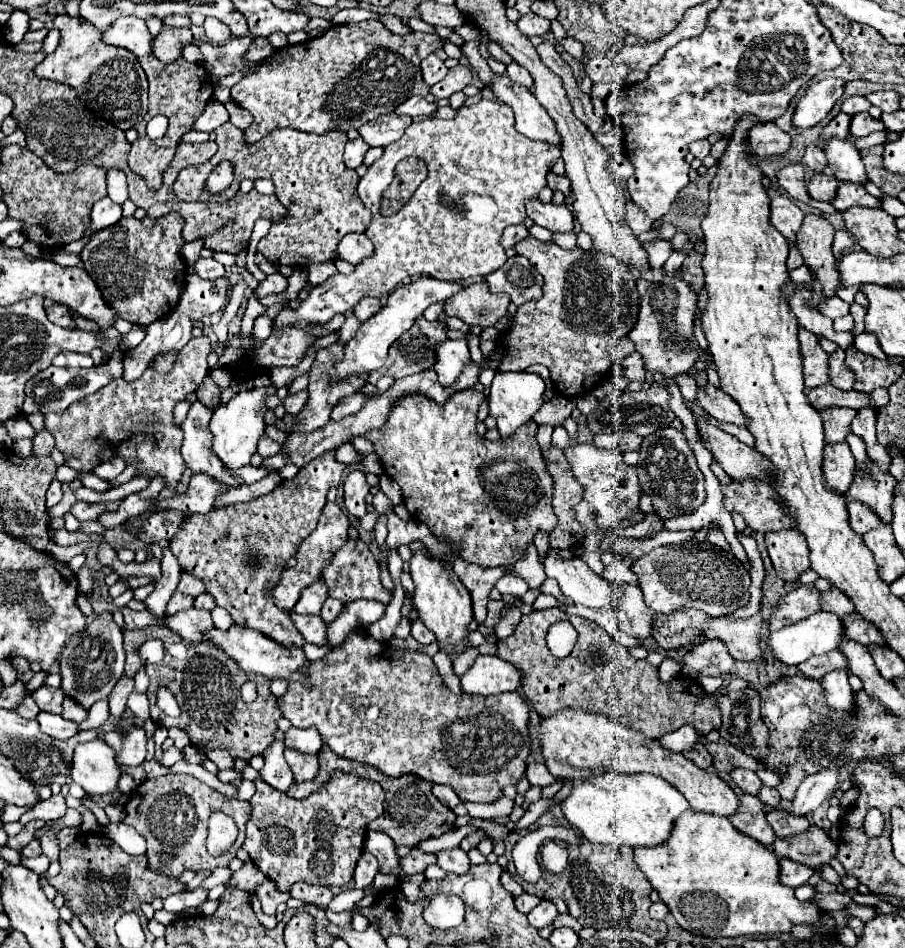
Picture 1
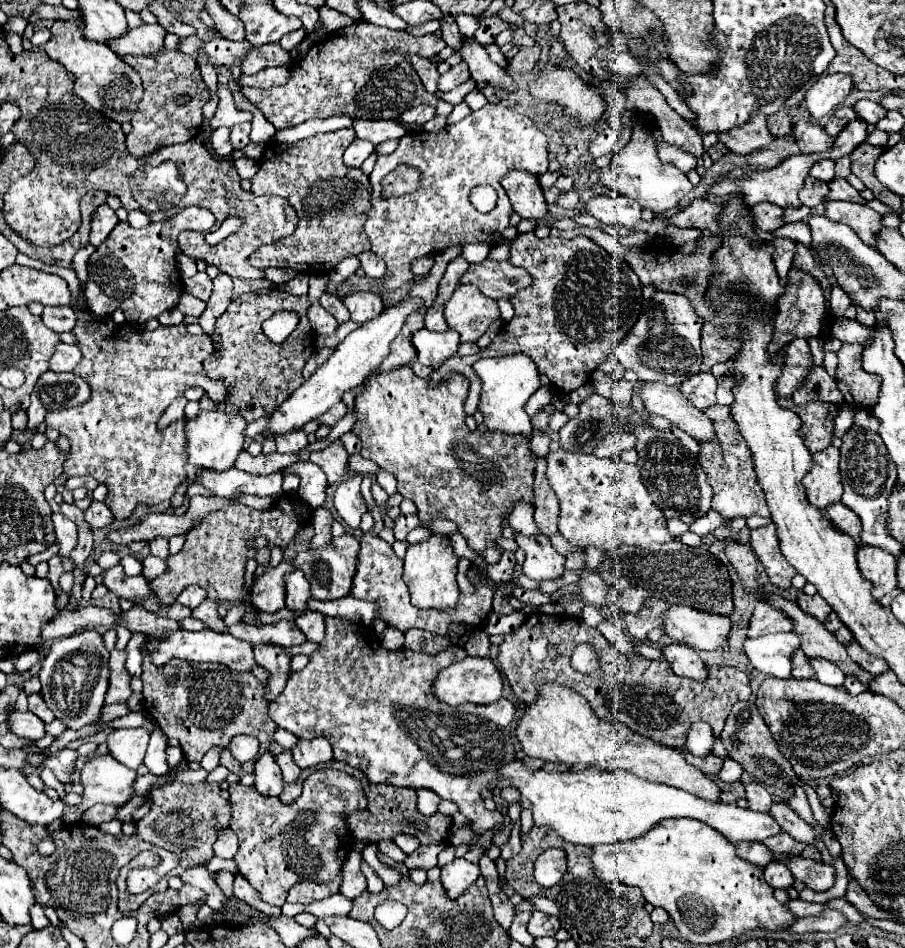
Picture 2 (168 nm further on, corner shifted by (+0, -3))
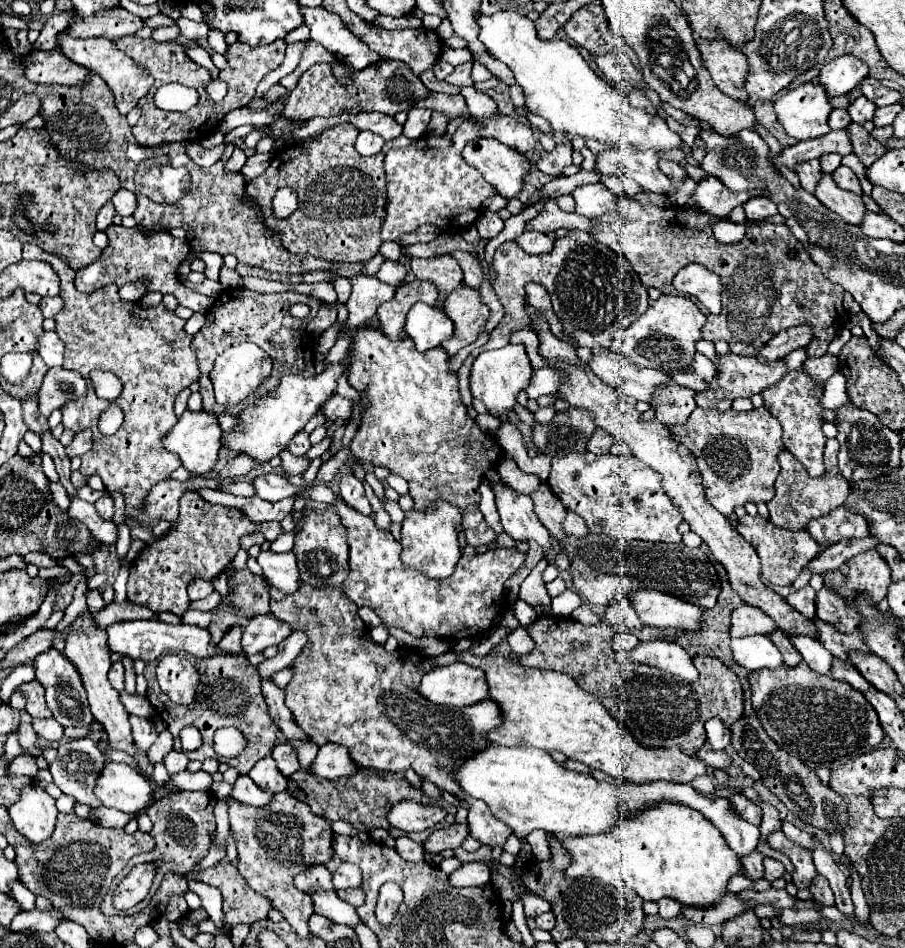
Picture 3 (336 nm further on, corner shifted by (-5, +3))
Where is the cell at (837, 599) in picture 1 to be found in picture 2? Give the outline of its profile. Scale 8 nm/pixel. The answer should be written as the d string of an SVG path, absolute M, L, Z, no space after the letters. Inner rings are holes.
M798 592L796 604L798 604L802 610L806 610L808 614L812 614L812 616L814 616L816 620L820 620L820 622L826 622L828 614L832 612L832 606L830 606L820 594L808 596L808 594L804 594L804 592Z

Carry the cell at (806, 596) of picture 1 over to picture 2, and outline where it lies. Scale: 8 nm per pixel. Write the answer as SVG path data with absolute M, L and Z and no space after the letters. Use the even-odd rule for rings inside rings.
M758 602L752 614L748 638L756 638L762 634L770 634L770 632L788 632L792 628L794 628L794 622L790 620L786 612L782 612L780 608L768 602Z

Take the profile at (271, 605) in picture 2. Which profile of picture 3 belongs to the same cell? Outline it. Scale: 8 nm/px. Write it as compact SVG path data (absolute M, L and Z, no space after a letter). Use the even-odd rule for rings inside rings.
M233 564L225 570L233 588L221 604L229 604L235 608L233 614L217 616L207 626L211 634L211 644L219 644L219 640L233 626L245 626L245 620L257 614L269 614L269 582L265 578L253 576L247 568L237 570Z

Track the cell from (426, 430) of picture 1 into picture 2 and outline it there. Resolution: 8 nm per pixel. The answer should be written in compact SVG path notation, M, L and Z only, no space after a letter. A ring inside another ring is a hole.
M404 368L404 370L396 370L396 372L392 370L388 374L374 372L374 374L368 376L366 390L356 398L356 406L354 406L354 410L356 410L356 424L352 426L352 432L362 440L362 452L360 454L364 458L372 460L372 462L378 462L378 466L382 470L386 470L386 472L390 472L390 474L394 474L398 478L398 492L404 498L414 500L414 504L418 508L418 518L424 524L424 528L428 528L430 522L434 522L434 520L452 520L458 526L458 532L466 538L468 546L472 550L476 550L478 554L482 554L484 550L496 546L496 540L502 538L502 520L508 520L508 516L512 514L512 510L514 510L514 506L518 502L526 500L530 506L534 504L534 496L532 496L534 490L532 490L532 486L534 486L534 460L536 458L534 458L534 454L532 454L532 450L528 446L528 438L524 434L496 434L496 432L482 434L482 432L470 432L466 428L466 422L464 422L464 418L466 418L464 400L468 396L468 388L470 388L470 382L464 376L460 376L460 374L452 374L446 384L440 384L438 388L430 388L426 384L426 378L418 378L418 376L412 374L412 368Z

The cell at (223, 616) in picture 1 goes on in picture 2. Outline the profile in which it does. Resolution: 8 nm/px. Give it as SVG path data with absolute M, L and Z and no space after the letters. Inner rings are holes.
M280 620L274 624L266 624L266 626L252 626L246 622L238 622L234 626L230 626L228 630L232 636L242 638L246 642L262 644L262 642L272 642L278 646L298 646L298 644L306 644L306 634L296 626L294 620Z

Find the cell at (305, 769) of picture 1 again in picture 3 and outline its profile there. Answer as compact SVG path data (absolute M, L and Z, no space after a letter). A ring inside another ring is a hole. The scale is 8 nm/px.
M281 742L273 748L271 758L277 762L277 768L281 770L283 776L291 776L293 772L299 770L299 760L297 760L297 752L289 742Z

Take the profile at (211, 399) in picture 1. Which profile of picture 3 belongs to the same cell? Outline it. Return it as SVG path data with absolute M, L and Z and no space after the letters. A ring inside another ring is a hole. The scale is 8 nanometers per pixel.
M229 288L223 290L215 304L209 308L207 312L207 322L205 326L193 336L191 340L191 350L197 354L197 362L199 362L199 394L203 396L203 410L211 412L211 414L221 414L225 412L225 408L215 402L213 398L213 384L209 380L209 372L213 368L213 360L229 346L233 344L241 344L241 342L253 342L259 348L263 348L271 360L273 360L273 372L265 378L263 383L257 388L255 397L261 398L265 396L265 392L271 392L281 376L285 374L301 374L301 376L315 376L315 368L313 368L313 360L315 360L315 342L311 338L307 338L305 326L307 320L313 318L319 310L319 300L313 296L303 296L297 292L281 292L281 294L261 294L261 292L253 292L247 288ZM293 304L307 304L313 306L313 312L307 318L295 318L291 316L289 308Z

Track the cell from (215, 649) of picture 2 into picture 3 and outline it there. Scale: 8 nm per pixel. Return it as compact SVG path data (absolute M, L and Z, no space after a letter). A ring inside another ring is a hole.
M127 620L127 622L111 624L109 628L105 628L105 632L107 632L109 652L117 652L121 656L143 660L143 662L157 660L169 652L185 652L185 654L193 654L195 658L207 658L207 656L221 654L221 648L209 644L209 632L199 626L187 626L187 624L171 626L159 620Z

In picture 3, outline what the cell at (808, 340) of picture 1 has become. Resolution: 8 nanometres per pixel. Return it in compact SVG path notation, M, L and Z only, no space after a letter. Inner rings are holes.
M733 352L729 354L719 354L719 366L717 366L717 376L711 380L709 384L709 392L699 392L697 394L697 406L707 410L707 408L715 408L719 412L725 412L731 408L731 402L735 398L749 398L753 394L759 394L761 390L765 390L767 386L779 382L783 376L787 374L785 362L777 360L773 364L761 364L757 358L745 358L745 356L737 356Z

